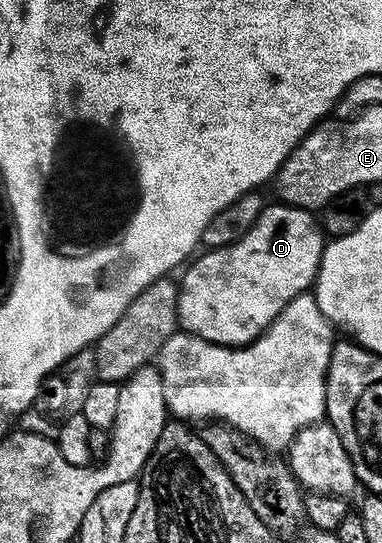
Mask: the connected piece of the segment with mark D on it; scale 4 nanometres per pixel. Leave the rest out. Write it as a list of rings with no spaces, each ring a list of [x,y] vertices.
[[[267,203],[260,218],[232,246],[203,251],[193,261],[178,287],[178,323],[181,331],[199,336],[209,344],[222,344],[226,348],[248,345],[258,336],[263,336],[268,326],[300,294],[310,292],[318,278],[318,267],[322,261],[324,233],[322,225],[313,211],[295,208],[293,204]]]

